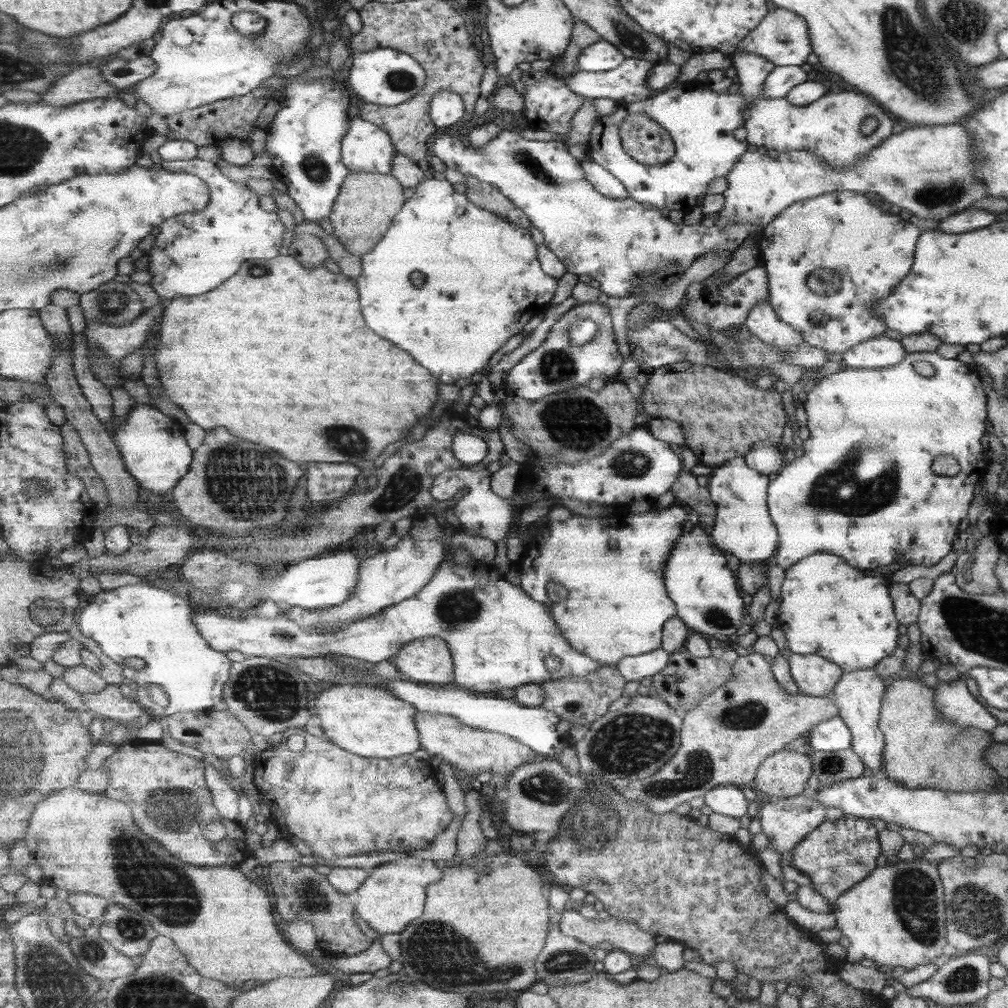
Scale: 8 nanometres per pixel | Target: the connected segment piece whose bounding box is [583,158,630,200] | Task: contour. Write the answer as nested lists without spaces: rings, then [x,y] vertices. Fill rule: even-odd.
[[[592,158],[583,161],[583,166],[584,170],[586,170],[586,176],[596,186],[598,192],[616,200],[627,200],[630,197],[626,184],[620,178],[616,178],[606,166],[598,164]]]

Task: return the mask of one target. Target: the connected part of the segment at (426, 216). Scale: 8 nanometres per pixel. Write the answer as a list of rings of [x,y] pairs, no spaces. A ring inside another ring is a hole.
[[[432,176],[431,179],[426,179],[416,187],[414,196],[407,200],[403,212],[397,216],[387,236],[382,239],[380,244],[376,245],[370,254],[363,257],[363,264],[364,272],[356,280],[358,288],[364,296],[364,316],[368,316],[368,324],[372,324],[372,330],[380,332],[380,336],[392,340],[400,348],[412,352],[412,356],[416,356],[416,360],[420,360],[420,364],[430,368],[432,374],[446,384],[456,384],[460,378],[477,379],[480,370],[488,368],[490,360],[508,344],[508,340],[512,336],[522,335],[526,326],[530,324],[530,320],[536,314],[544,313],[546,306],[554,300],[554,296],[560,288],[560,279],[550,276],[544,271],[539,258],[539,245],[534,242],[534,236],[528,228],[524,229],[520,224],[508,221],[503,216],[474,204],[466,194],[460,194],[454,188],[454,184],[442,176]],[[416,272],[422,272],[426,277],[422,285],[416,285],[412,279]]]

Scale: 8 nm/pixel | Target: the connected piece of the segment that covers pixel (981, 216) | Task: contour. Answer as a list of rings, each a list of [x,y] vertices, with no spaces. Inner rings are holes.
[[[966,208],[957,214],[948,216],[948,219],[939,222],[939,230],[947,234],[961,234],[976,231],[991,226],[996,222],[997,215],[974,208]]]

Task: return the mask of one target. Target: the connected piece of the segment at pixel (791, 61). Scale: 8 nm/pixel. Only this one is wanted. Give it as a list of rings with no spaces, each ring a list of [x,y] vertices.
[[[775,7],[773,10],[768,10],[759,26],[736,46],[736,50],[738,49],[756,53],[776,66],[801,66],[812,54],[810,29],[804,17],[798,13],[790,9]]]

